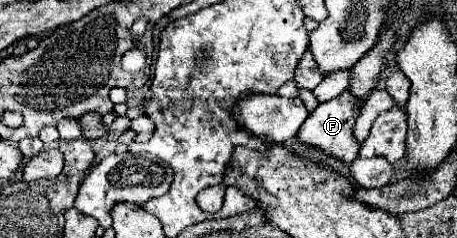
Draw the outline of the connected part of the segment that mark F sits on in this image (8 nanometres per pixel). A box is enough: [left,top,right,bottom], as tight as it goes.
[299,89,361,163]

